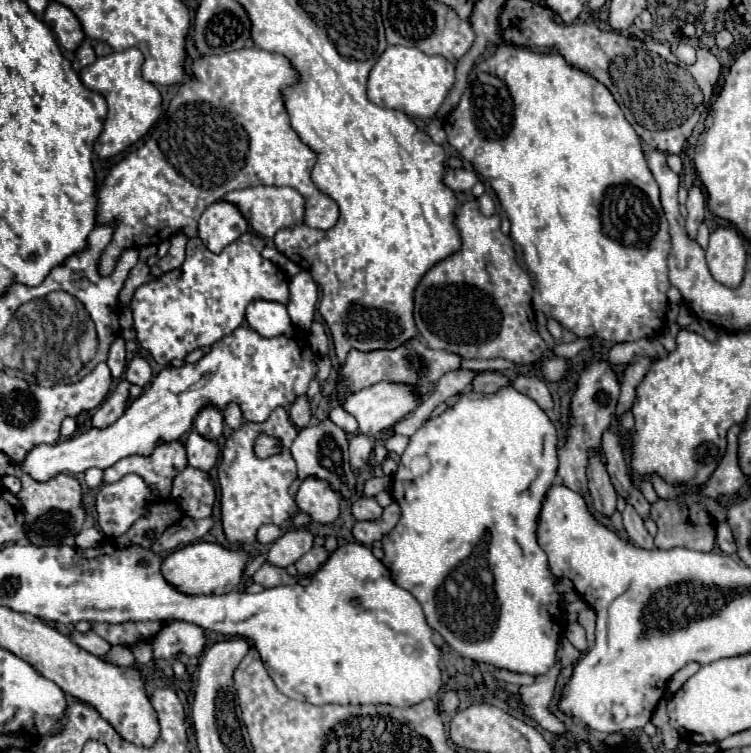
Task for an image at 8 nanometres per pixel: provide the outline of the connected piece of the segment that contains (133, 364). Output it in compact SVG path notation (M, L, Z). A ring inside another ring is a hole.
M134 356L128 366L126 366L126 380L130 384L138 384L138 386L146 386L152 378L152 370L148 366L148 362L140 356Z

